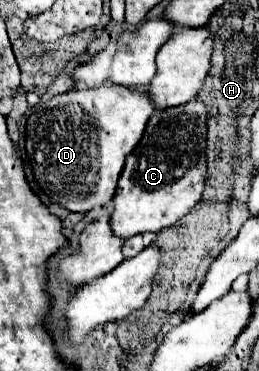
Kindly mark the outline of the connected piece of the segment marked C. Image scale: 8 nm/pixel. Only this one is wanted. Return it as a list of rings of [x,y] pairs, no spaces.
[[[197,97],[181,107],[167,107],[151,115],[139,145],[127,157],[113,197],[115,211],[111,215],[111,227],[119,237],[127,239],[147,231],[159,233],[197,205],[207,179],[205,141],[207,105]]]

